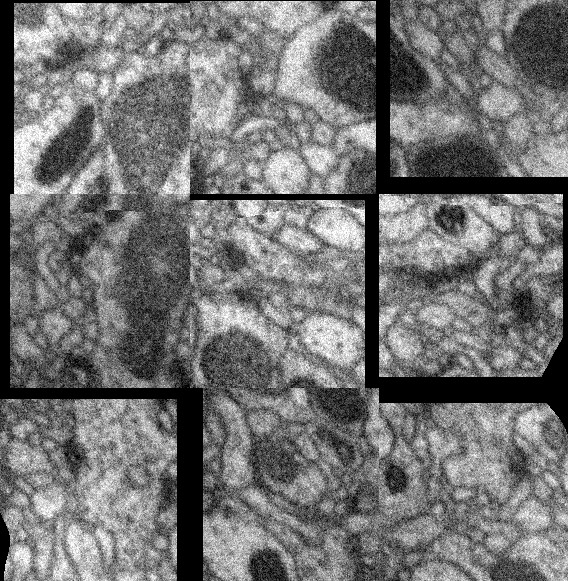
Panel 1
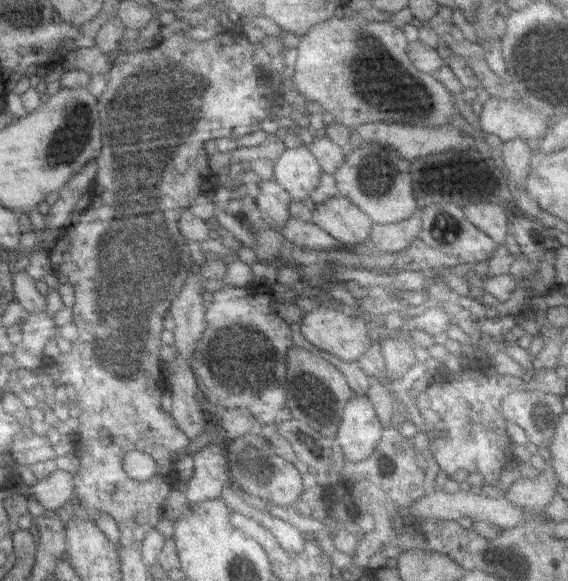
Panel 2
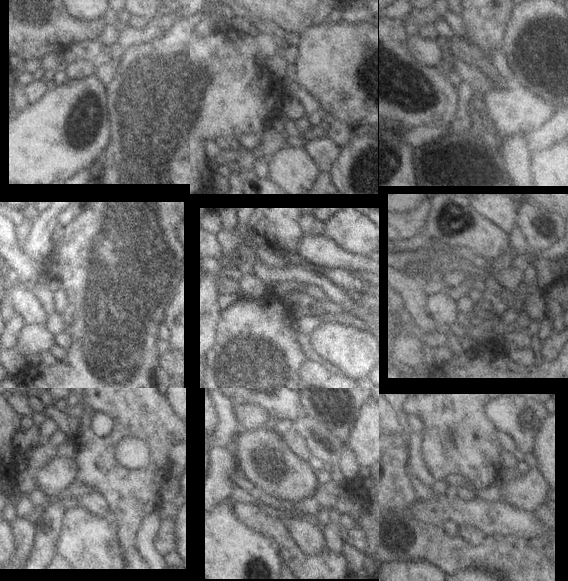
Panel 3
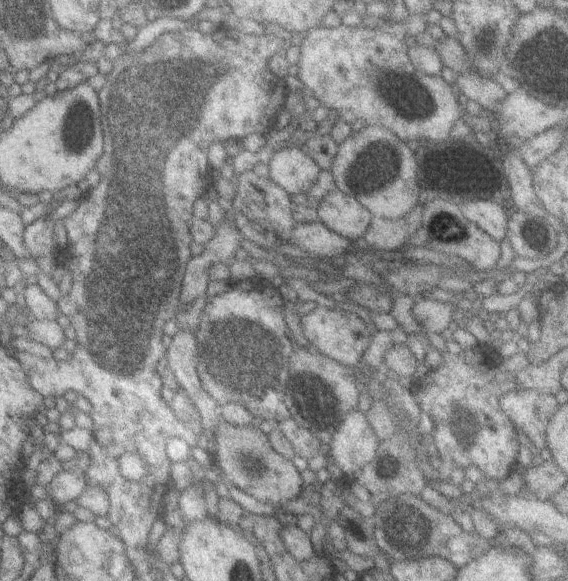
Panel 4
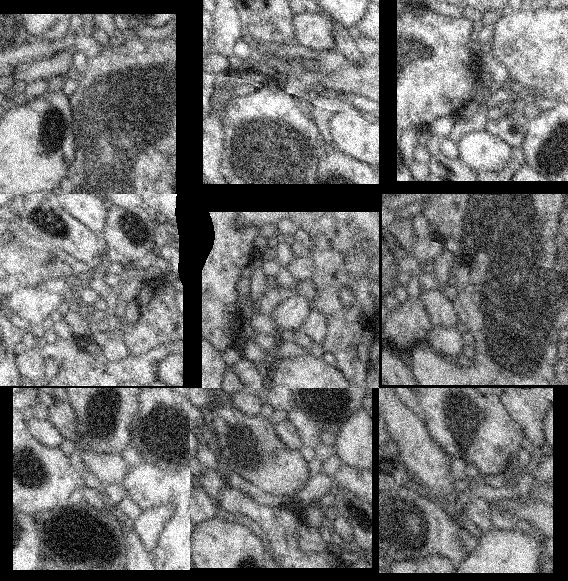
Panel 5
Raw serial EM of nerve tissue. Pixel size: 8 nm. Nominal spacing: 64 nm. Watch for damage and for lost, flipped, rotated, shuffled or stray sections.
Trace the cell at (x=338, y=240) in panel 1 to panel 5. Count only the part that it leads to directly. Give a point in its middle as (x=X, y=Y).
(x=337, y=0)

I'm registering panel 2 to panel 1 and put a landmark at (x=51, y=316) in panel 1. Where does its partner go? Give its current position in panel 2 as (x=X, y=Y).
(x=30, y=316)

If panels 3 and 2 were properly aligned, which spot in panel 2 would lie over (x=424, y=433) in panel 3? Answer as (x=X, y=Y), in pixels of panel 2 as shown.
(x=438, y=427)

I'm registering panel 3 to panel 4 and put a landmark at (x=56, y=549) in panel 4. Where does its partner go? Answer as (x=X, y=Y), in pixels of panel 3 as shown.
(x=52, y=536)

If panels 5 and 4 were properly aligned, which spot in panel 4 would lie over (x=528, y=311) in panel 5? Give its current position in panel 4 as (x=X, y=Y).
(x=131, y=308)

